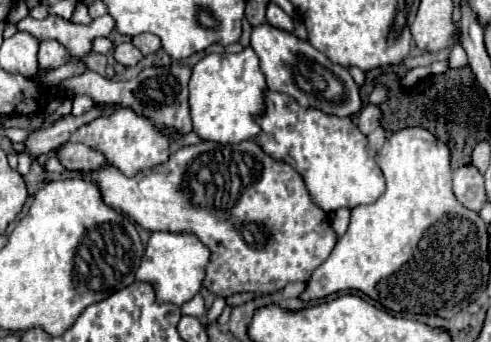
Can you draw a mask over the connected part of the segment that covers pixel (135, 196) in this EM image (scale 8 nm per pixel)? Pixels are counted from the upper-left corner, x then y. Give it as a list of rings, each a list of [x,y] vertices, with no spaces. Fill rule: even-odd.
[[[254,139],[222,145],[202,141],[192,147],[180,147],[168,159],[168,163],[154,167],[152,171],[138,173],[136,177],[122,175],[116,167],[104,171],[90,171],[92,181],[102,187],[104,201],[130,215],[140,227],[148,231],[172,231],[194,233],[212,251],[210,265],[206,269],[204,287],[214,295],[234,293],[272,293],[284,289],[288,283],[308,281],[312,271],[330,255],[336,245],[336,233],[330,225],[330,217],[312,199],[296,169],[278,161],[262,151]]]

